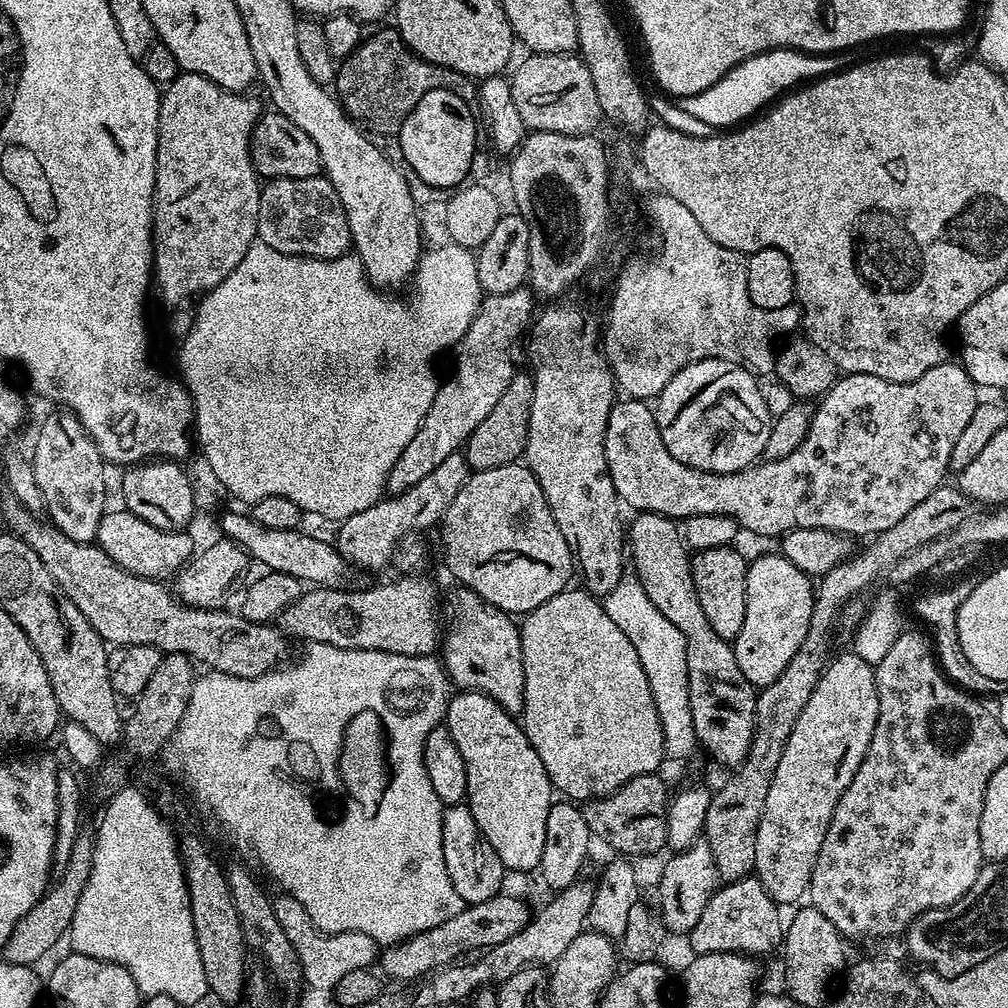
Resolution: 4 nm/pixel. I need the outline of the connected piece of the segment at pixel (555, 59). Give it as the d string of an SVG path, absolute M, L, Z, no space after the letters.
M537 52L525 57L516 69L511 69L513 72L510 75L514 107L518 109L525 129L567 136L595 133L595 128L602 124L598 94L594 91L594 78L590 78L590 70L579 55Z

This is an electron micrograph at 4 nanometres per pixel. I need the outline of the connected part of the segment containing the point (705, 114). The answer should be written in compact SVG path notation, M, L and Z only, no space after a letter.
M772 49L743 60L722 78L696 95L681 96L676 104L688 116L708 126L730 128L747 121L766 105L779 99L803 82L819 78L825 73L841 71L841 57L836 54L809 54L799 49Z

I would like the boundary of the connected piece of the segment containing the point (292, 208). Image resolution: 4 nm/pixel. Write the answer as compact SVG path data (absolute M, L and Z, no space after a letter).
M321 174L310 178L268 180L260 189L258 239L274 246L282 254L313 256L315 260L333 260L352 248L350 226L338 190Z

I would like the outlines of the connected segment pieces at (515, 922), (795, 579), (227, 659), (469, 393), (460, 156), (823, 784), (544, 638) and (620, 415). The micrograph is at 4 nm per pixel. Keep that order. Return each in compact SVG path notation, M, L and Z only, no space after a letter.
M499 892L484 902L465 905L462 911L442 922L441 926L422 931L400 944L389 945L381 953L380 967L390 977L400 980L396 982L414 982L455 963L464 952L480 952L501 945L518 934L518 930L524 929L532 917L532 910L522 899L506 893Z
M783 554L760 556L749 563L746 574L746 622L734 641L738 667L752 687L770 686L786 670L790 658L798 654L802 638L806 638L812 617L814 580Z
M15 499L4 508L7 531L26 542L50 570L62 594L82 610L86 622L112 646L137 644L154 646L161 654L180 652L193 661L208 664L209 669L238 678L258 678L285 663L289 637L271 623L255 624L235 611L215 608L192 608L177 600L158 580L147 580L122 570L95 543L68 540L55 525L26 509Z
M527 287L515 288L506 294L485 295L481 299L480 308L470 322L466 334L459 344L455 345L456 373L445 384L443 381L439 385L434 402L430 402L430 410L424 416L422 426L418 426L418 434L410 438L410 446L402 450L398 462L394 462L394 466L388 471L386 488L389 493L405 492L410 490L410 486L418 486L418 482L422 482L422 478L426 478L430 470L437 468L445 458L450 458L450 454L461 451L467 444L470 434L474 434L474 430L482 422L482 418L486 418L486 414L494 410L498 398L502 398L506 386L510 386L512 377L517 375L518 368L512 365L512 351L516 348L516 339L520 335L521 337L525 335L533 319L532 300L534 301L533 293Z
M429 88L419 93L420 101L400 122L400 152L412 167L411 175L432 188L455 189L468 180L470 162L478 151L476 120L468 104L450 88Z
M852 650L842 653L837 660L827 661L802 714L798 714L798 722L794 722L790 742L786 742L786 750L782 750L778 770L774 770L770 794L766 794L766 810L762 810L762 822L758 822L754 875L762 882L762 886L776 905L796 906L805 899L808 883L814 874L814 862L818 862L818 850L822 850L822 842L830 826L830 818L834 818L834 810L846 786L850 786L854 774L858 774L858 766L862 766L866 758L866 750L870 746L874 726L878 722L879 709L876 669L873 665L866 663Z
M569 587L563 592L554 594L542 606L527 613L519 625L520 641L522 642L522 662L524 663L524 710L522 713L522 727L530 746L542 758L542 766L546 766L546 774L552 780L552 787L561 797L572 802L587 802L600 800L604 796L617 792L622 785L639 776L650 776L657 771L660 763L665 763L664 735L662 722L658 718L658 706L654 706L654 694L650 694L650 682L646 682L646 670L642 670L642 662L638 662L638 650L634 650L634 642L618 630L618 626L606 614L603 603L591 592L583 587Z
M945 362L934 366L930 370L926 370L926 374L922 374L922 378L905 384L886 382L882 378L874 378L870 374L841 375L836 383L832 385L832 389L819 397L817 404L820 405L815 405L806 438L802 442L802 446L798 446L798 450L794 450L794 454L786 454L786 458L778 458L777 460L757 462L751 468L743 468L741 472L707 472L678 462L678 458L674 458L674 454L670 454L670 450L666 450L666 442L662 442L662 434L658 430L655 411L643 400L624 398L621 399L621 404L620 401L613 403L608 415L606 438L604 439L608 473L614 482L617 497L627 507L629 504L630 507L636 508L632 510L637 513L653 512L654 514L662 514L677 522L683 522L692 516L729 516L730 519L736 521L743 531L745 528L746 531L753 532L756 536L776 536L775 538L780 538L783 537L785 532L795 528L821 528L831 532L841 532L843 536L871 538L880 532L890 530L890 526L902 522L902 518L906 518L906 514L910 514L910 510L914 510L914 506L918 506L918 502L922 502L922 498L926 498L934 489L941 487L945 483L944 475L949 475L948 463L950 462L950 456L954 454L954 444L958 442L962 430L966 430L966 426L970 422L970 417L974 414L978 403L978 397L976 397L976 392L978 393L977 384L968 376L963 363L952 363Z

